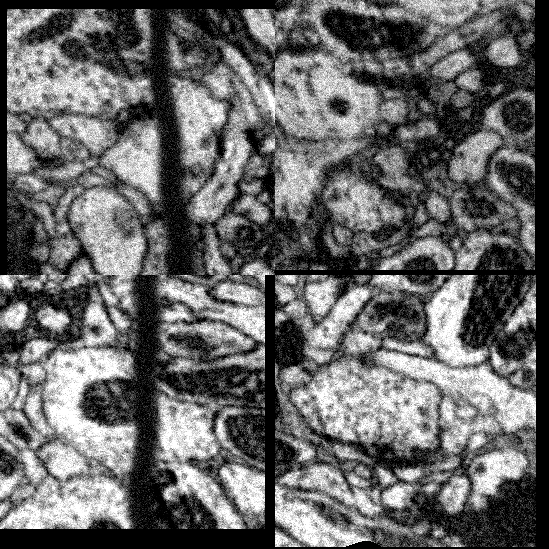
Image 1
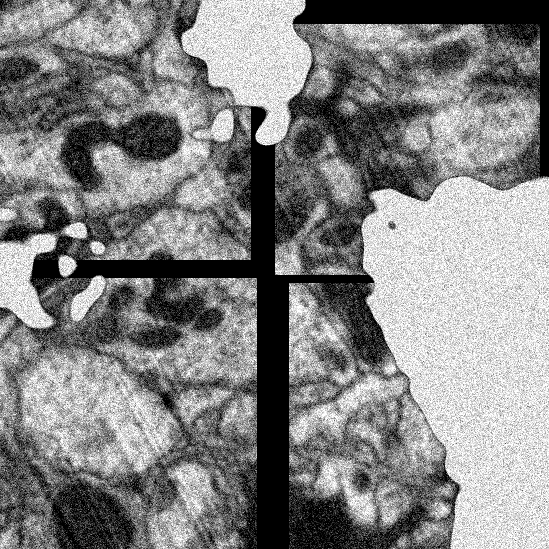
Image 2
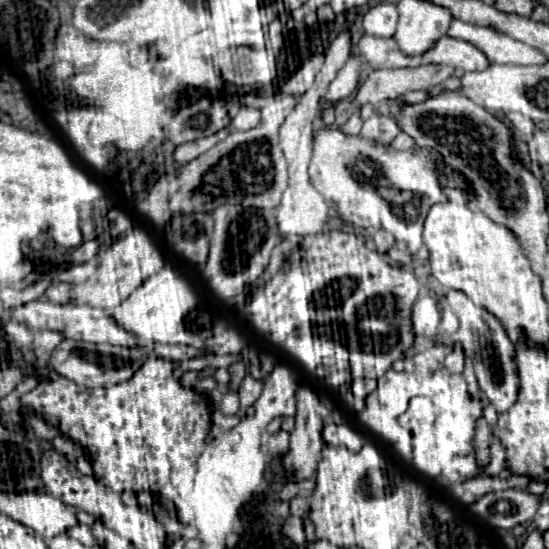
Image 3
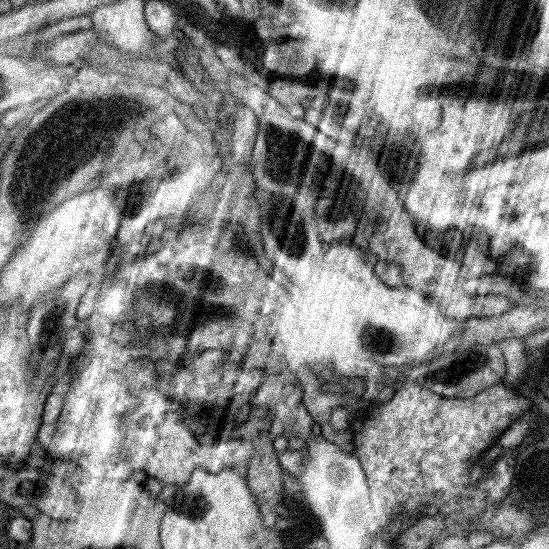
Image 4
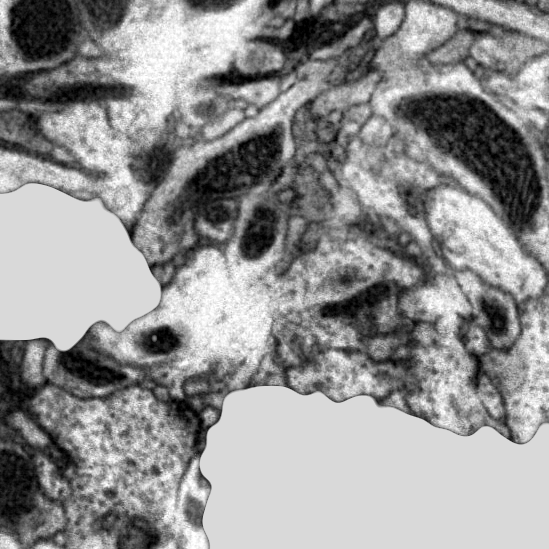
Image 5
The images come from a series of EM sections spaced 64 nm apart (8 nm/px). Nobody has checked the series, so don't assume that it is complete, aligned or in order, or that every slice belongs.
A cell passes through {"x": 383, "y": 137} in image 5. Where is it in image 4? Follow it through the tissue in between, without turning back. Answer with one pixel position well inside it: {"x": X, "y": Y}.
{"x": 170, "y": 127}

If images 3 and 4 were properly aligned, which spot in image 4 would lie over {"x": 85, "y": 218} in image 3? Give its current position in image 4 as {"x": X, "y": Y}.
{"x": 481, "y": 235}

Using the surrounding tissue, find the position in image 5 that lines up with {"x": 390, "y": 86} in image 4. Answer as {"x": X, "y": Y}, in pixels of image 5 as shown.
{"x": 158, "y": 86}

